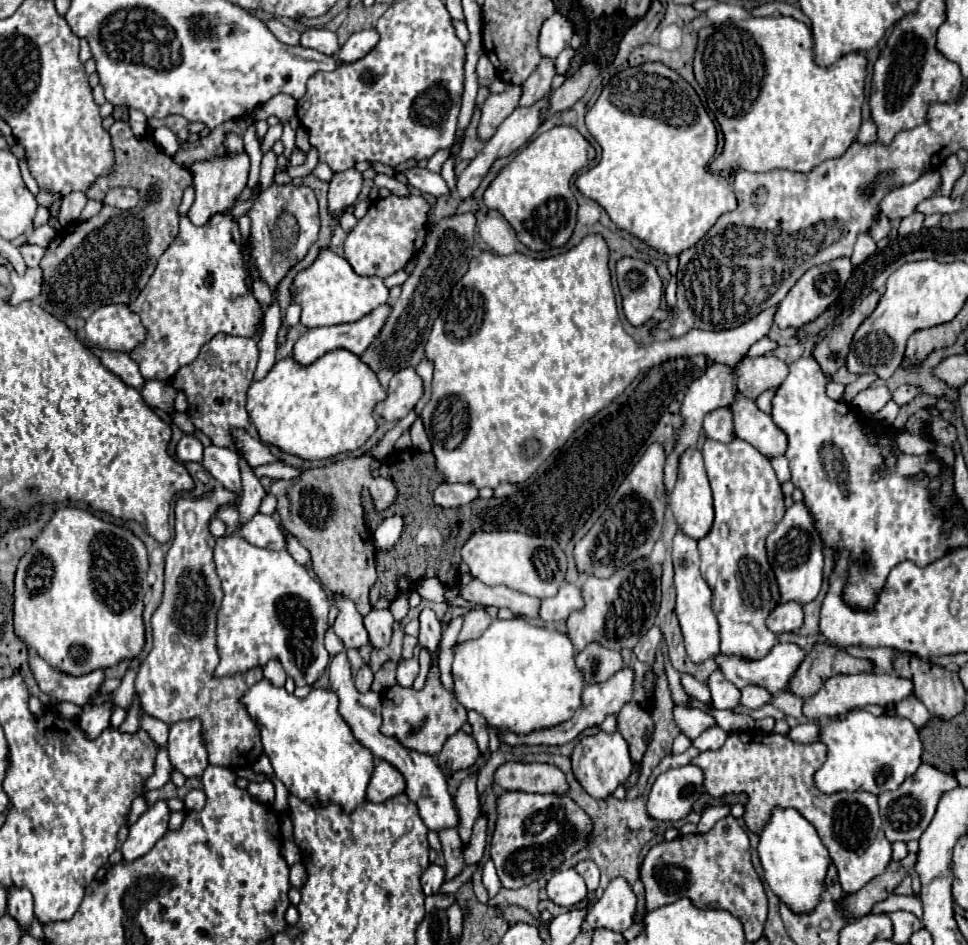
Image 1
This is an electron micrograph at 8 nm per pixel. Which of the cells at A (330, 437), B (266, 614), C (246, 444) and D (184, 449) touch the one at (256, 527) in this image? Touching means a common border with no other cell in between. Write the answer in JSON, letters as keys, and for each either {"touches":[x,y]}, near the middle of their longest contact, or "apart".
{"A":"apart","B":{"touches":[258,546]},"C":"apart","D":"apart"}

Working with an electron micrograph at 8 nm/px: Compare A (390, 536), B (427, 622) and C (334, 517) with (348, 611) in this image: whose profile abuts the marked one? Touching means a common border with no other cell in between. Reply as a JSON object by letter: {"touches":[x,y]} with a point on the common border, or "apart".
{"A":"apart","B":"apart","C":{"touches":[351,600]}}

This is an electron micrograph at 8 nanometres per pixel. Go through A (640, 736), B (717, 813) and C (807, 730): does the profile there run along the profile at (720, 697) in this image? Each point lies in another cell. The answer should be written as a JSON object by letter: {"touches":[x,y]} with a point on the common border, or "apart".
{"A":"apart","B":"apart","C":"apart"}

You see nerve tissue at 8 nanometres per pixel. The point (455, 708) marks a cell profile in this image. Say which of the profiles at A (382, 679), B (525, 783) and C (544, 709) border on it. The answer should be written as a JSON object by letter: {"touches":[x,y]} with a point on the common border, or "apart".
{"A":{"touches":[388,688]},"B":"apart","C":{"touches":[457,699]}}

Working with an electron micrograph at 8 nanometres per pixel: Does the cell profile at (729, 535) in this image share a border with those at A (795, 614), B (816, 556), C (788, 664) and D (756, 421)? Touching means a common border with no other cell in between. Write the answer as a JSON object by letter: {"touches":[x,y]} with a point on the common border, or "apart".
{"A":{"touches":[767,618]},"B":{"touches":[769,561]},"C":{"touches":[748,658]},"D":{"touches":[753,446]}}

